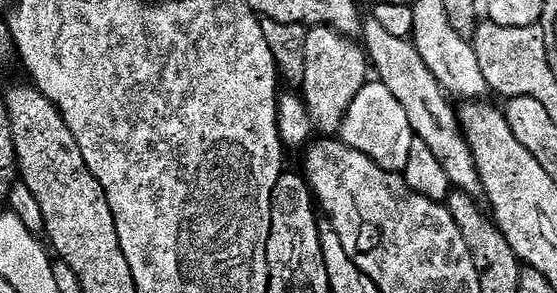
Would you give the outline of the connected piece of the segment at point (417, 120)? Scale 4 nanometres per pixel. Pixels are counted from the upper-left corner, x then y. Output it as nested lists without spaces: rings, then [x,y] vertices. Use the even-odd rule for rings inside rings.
[[[369,16],[361,24],[361,42],[374,73],[375,70],[379,73],[376,74],[378,81],[383,82],[385,88],[393,92],[393,96],[397,96],[401,108],[405,108],[405,116],[409,116],[409,124],[416,139],[424,142],[433,152],[433,156],[437,156],[437,161],[441,168],[445,168],[445,176],[449,176],[452,187],[464,194],[482,195],[481,176],[477,176],[477,164],[463,135],[456,107],[433,76],[433,72],[429,72],[425,60],[421,60],[414,41],[389,36],[389,32],[385,32],[381,24],[377,24],[375,17]]]

